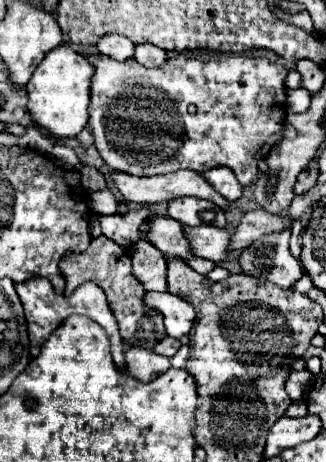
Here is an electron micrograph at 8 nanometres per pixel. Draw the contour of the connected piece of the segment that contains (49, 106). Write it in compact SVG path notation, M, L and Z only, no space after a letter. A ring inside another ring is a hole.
M66 44L52 48L46 52L44 60L34 70L30 82L26 84L28 92L28 110L32 112L32 120L46 128L56 138L72 138L82 132L88 122L88 106L90 106L90 84L94 76L94 66L88 58Z

